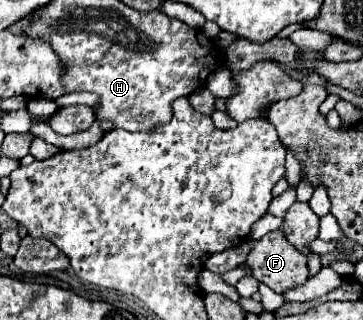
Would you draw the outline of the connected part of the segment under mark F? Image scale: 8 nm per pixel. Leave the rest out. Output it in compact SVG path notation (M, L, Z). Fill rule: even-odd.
M269 232L257 240L247 256L247 266L251 266L253 276L259 282L279 294L309 278L307 256L297 248L291 248L281 232Z

